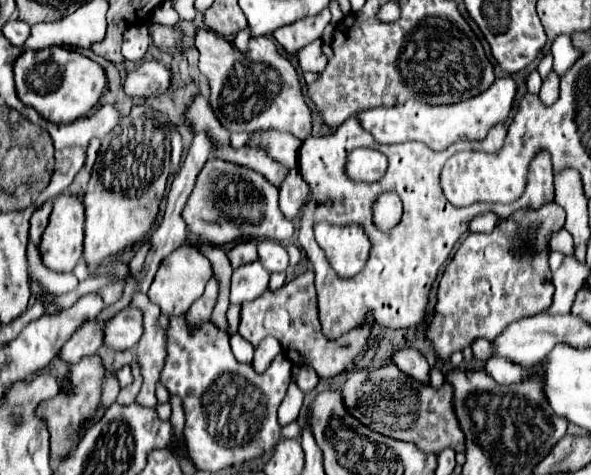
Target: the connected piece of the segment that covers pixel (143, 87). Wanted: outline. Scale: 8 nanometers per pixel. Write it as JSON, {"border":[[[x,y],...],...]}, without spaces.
{"border":[[[146,60],[138,68],[130,70],[124,90],[132,98],[148,98],[168,92],[172,86],[172,70],[160,60]]]}

